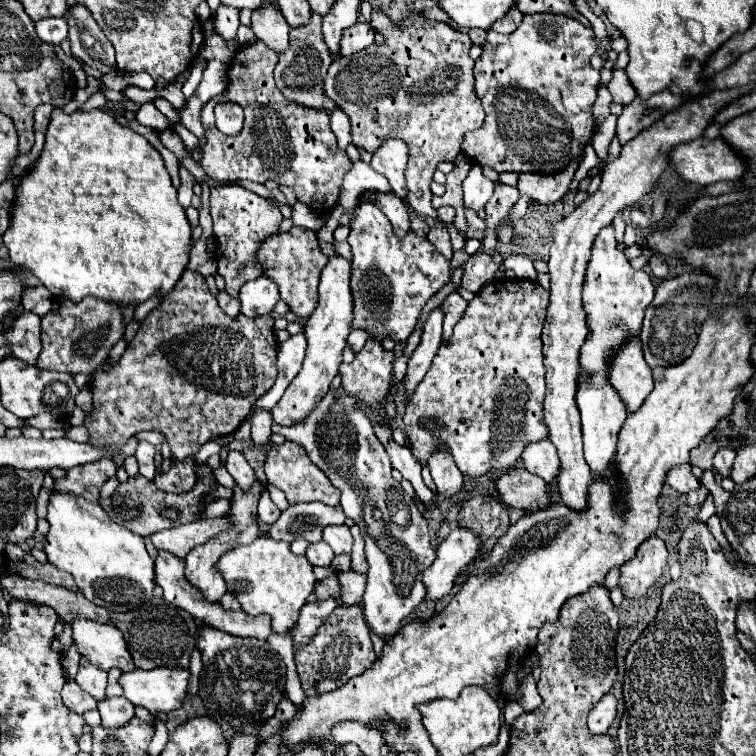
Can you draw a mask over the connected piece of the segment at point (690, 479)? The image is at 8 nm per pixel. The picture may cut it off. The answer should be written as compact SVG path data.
M679 464L667 472L665 482L675 488L677 492L687 494L689 490L695 490L699 486L699 480L691 472L691 464Z

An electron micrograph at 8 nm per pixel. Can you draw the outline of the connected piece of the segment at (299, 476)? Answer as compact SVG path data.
M285 442L281 446L273 444L269 450L269 456L265 460L265 474L269 478L269 484L273 484L285 492L289 504L313 502L313 500L319 500L329 506L339 504L339 490L331 484L331 480L323 474L323 470L311 462L311 458L307 456L307 452L301 444L295 444L295 442Z

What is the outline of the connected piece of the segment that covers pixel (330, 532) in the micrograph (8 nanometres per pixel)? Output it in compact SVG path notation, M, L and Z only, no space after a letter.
M347 524L341 526L327 526L323 530L323 540L333 548L333 552L339 554L351 554L351 546L353 546L353 536L349 532Z

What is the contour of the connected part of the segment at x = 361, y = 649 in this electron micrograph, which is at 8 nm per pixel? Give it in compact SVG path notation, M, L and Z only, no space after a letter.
M339 606L331 616L325 620L325 624L317 630L317 634L309 640L309 644L301 646L295 652L295 664L297 674L301 680L301 686L305 690L305 696L319 696L323 692L331 692L339 686L343 686L353 676L363 674L367 668L371 668L375 660L371 634L363 618L363 610L357 606Z

